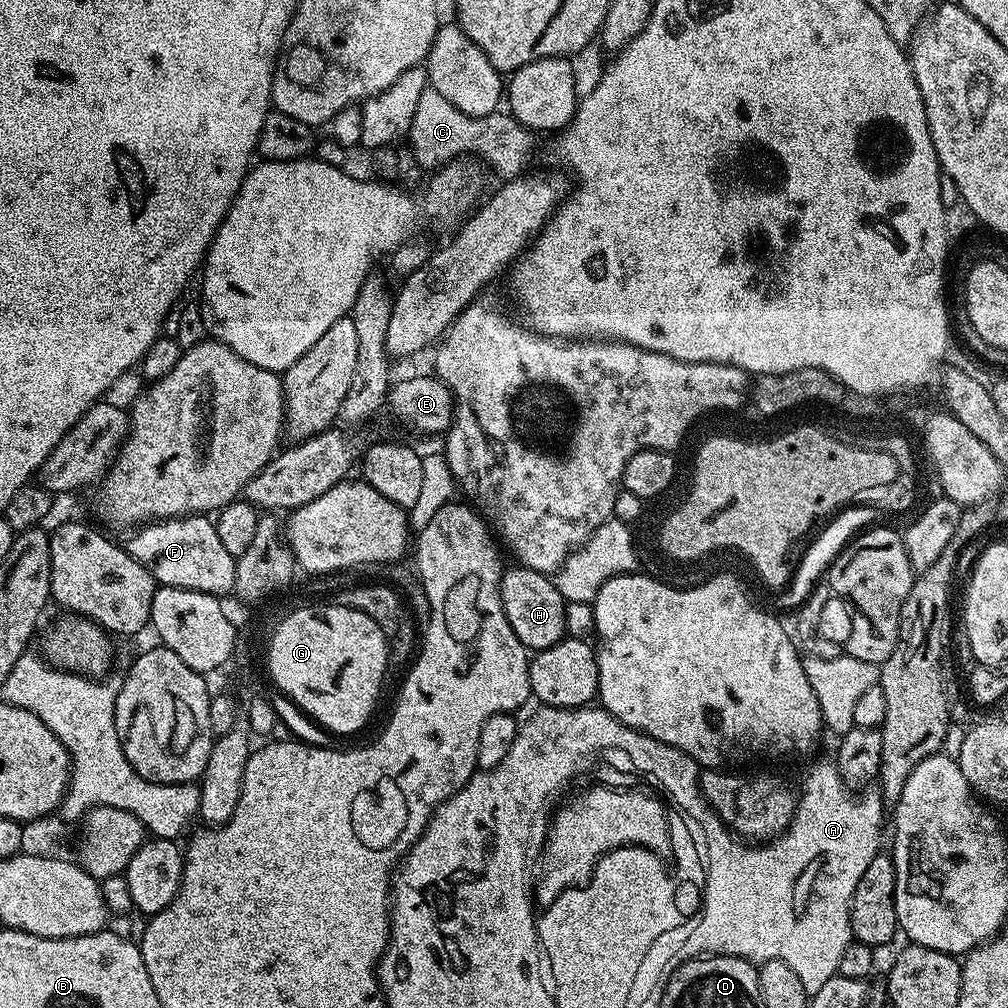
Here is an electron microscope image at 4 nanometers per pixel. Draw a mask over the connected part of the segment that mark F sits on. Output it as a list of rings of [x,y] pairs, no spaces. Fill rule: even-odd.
[[[193,514],[191,516],[173,516],[171,520],[158,520],[150,524],[137,527],[136,532],[126,541],[128,553],[138,562],[150,570],[150,574],[156,579],[157,585],[166,588],[185,588],[195,592],[205,592],[213,598],[224,598],[234,589],[234,570],[236,569],[236,557],[231,556],[218,538],[218,530],[215,523],[207,515]]]

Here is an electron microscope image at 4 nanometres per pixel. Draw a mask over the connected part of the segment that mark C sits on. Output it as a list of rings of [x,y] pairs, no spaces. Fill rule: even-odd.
[[[431,86],[422,92],[418,100],[414,120],[406,137],[415,160],[427,170],[439,169],[468,153],[474,156],[482,154],[501,181],[512,180],[525,173],[534,150],[534,139],[535,133],[518,123],[511,113],[497,110],[482,116],[464,114]]]

